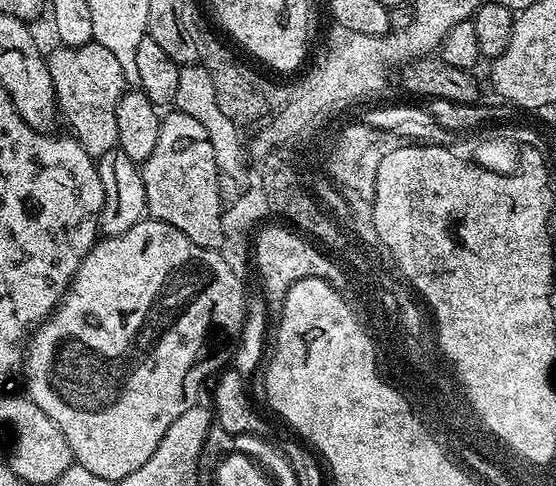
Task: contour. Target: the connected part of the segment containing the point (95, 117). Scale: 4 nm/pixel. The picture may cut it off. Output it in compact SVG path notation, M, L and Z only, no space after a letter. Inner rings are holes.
M98 43L83 44L82 46L56 46L51 53L47 53L50 78L54 82L56 102L60 105L63 119L68 119L71 135L93 158L106 154L106 150L118 145L118 114L121 99L126 91L124 72L119 65L118 58L114 58L105 46Z

